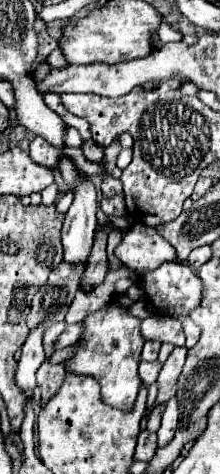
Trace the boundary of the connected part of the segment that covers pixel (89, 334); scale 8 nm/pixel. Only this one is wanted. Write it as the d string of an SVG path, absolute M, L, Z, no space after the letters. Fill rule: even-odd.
M112 306L104 312L88 316L84 322L86 330L80 338L80 348L74 352L72 358L66 360L66 368L76 374L96 376L102 386L102 400L122 412L130 412L140 388L138 362L144 344L144 338L140 334L140 320L128 316L122 308Z

